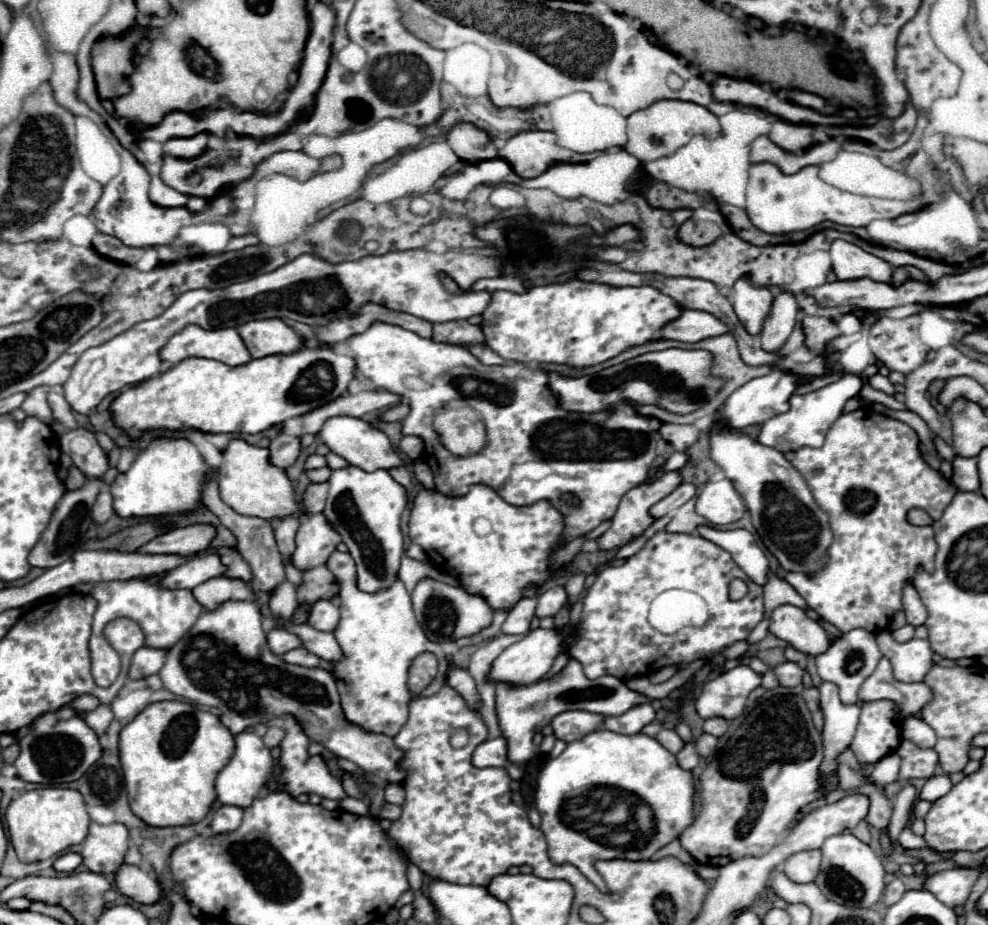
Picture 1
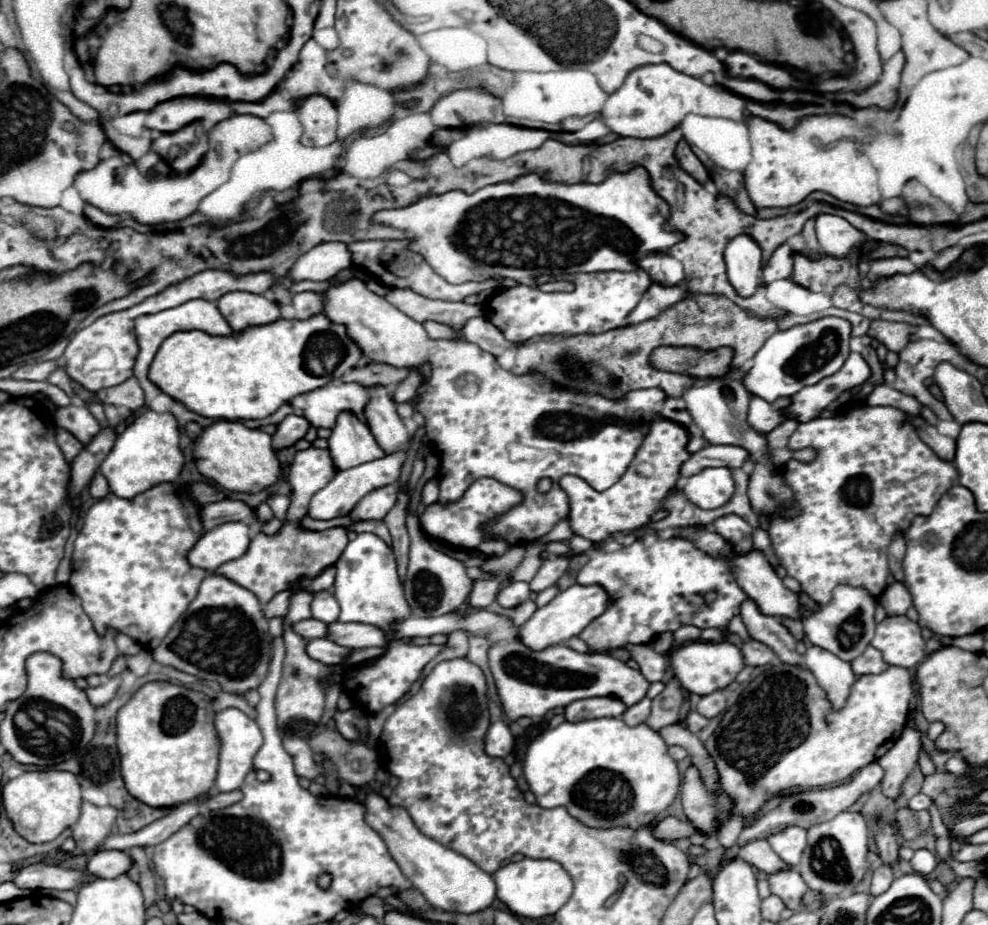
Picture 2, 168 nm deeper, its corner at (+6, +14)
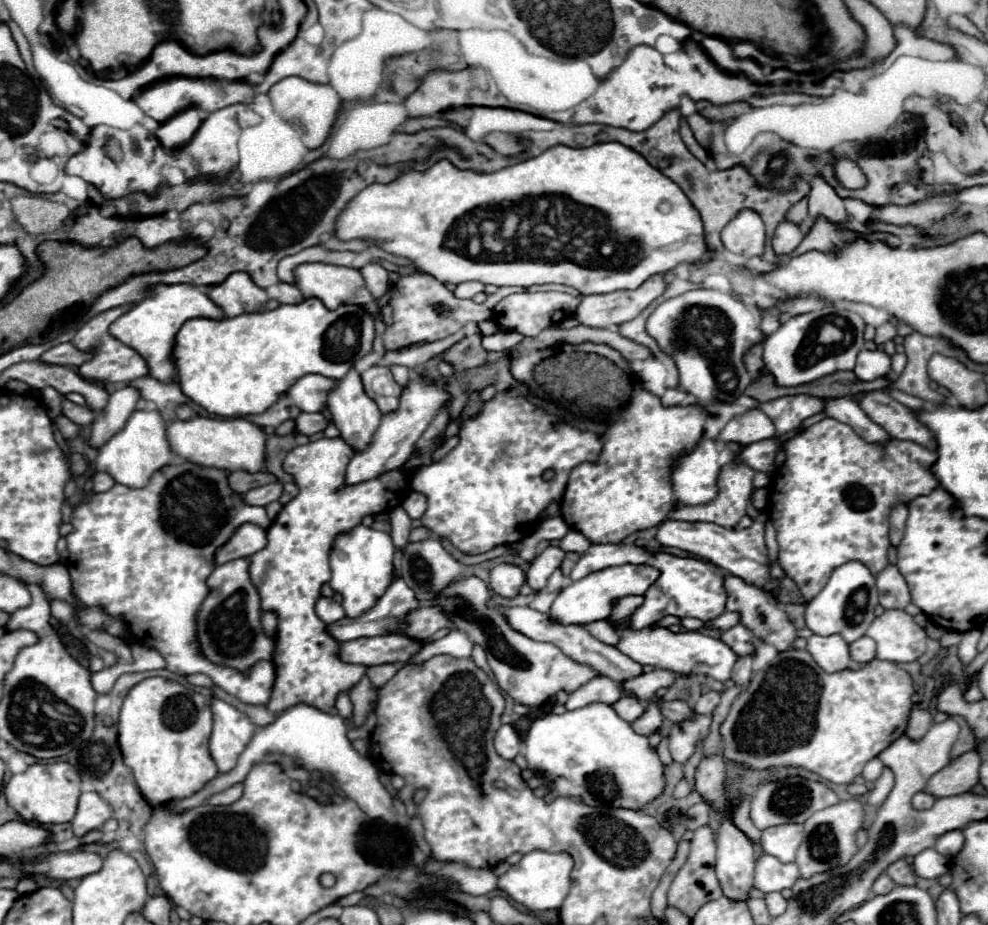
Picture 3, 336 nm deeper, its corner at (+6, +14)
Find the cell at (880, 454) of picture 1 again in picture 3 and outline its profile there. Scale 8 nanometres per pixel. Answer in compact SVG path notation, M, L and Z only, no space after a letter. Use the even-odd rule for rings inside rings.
M825 417L809 429L795 433L785 445L785 463L779 469L775 483L771 483L771 511L769 517L777 529L779 565L797 583L803 597L811 601L827 585L831 573L849 561L861 561L877 575L887 565L889 553L889 513L897 505L909 505L915 497L929 495L939 487L931 467L937 453L913 441L887 439L885 443L863 441L849 425Z

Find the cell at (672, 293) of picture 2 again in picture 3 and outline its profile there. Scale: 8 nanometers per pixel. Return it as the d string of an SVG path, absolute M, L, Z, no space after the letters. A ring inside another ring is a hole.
M651 275L641 287L633 291L613 291L607 295L583 297L575 319L587 327L613 327L635 319L645 307L651 305L663 291L667 283L663 275Z

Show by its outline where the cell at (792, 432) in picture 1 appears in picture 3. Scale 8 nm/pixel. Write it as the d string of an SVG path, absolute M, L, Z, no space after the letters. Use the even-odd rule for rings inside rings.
M861 351L857 355L857 365L853 369L853 373L857 373L859 381L873 381L877 377L883 377L891 371L891 361L889 355L885 355L883 351Z

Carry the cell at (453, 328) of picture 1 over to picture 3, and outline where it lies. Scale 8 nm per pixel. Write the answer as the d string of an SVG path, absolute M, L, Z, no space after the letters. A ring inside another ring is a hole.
M405 275L395 283L393 295L389 299L393 307L393 325L385 331L385 349L401 349L407 345L427 343L443 339L451 333L457 333L469 321L481 323L491 317L491 307L505 295L513 291L525 291L519 287L501 287L501 295L489 295L483 305L473 303L471 299L457 299L441 281L431 275Z

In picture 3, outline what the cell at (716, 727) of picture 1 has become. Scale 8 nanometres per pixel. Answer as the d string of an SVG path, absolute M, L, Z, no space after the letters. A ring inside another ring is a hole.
M715 691L703 693L701 699L695 705L695 713L699 713L699 715L711 715L713 709L719 705L719 699L721 699L721 693L715 693Z

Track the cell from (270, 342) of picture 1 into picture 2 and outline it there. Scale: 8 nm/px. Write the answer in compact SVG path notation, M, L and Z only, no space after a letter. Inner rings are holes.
M231 291L219 297L217 307L233 331L243 331L251 325L267 325L281 317L279 305L265 295Z

